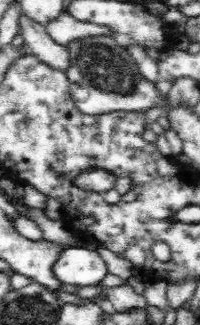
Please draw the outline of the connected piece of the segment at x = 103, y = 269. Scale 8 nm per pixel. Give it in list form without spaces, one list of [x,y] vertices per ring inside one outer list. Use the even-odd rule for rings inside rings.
[[[65,247],[52,265],[56,280],[78,286],[95,286],[108,274],[106,262],[95,248]]]

